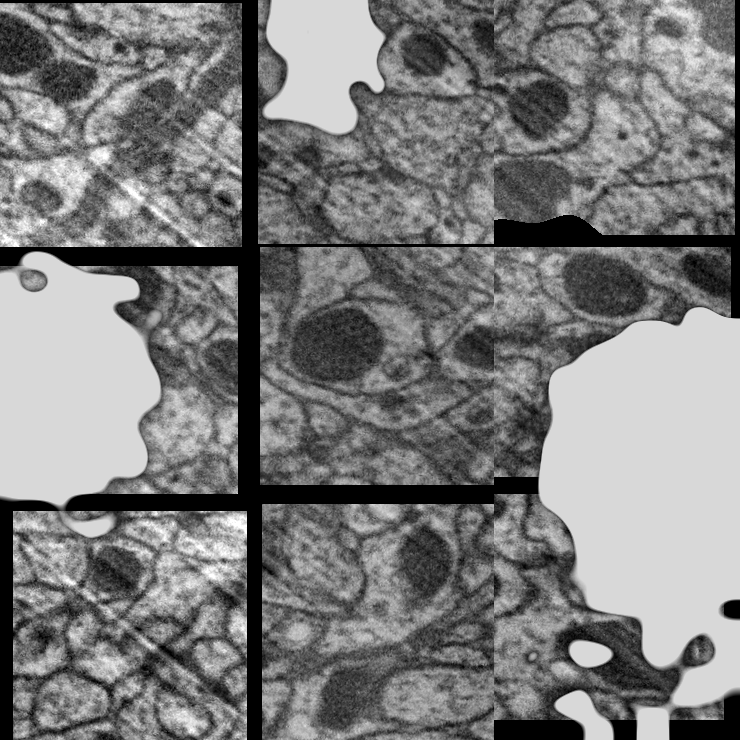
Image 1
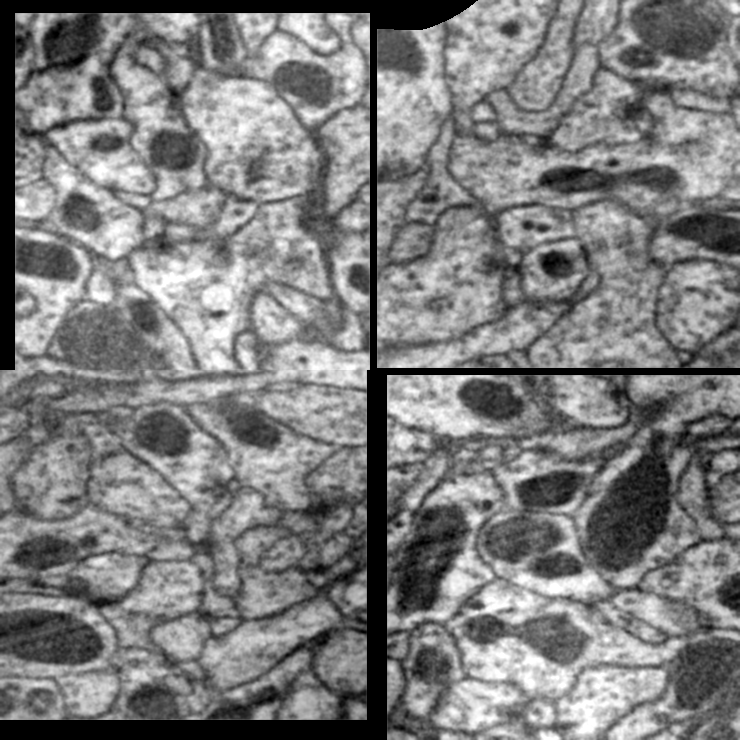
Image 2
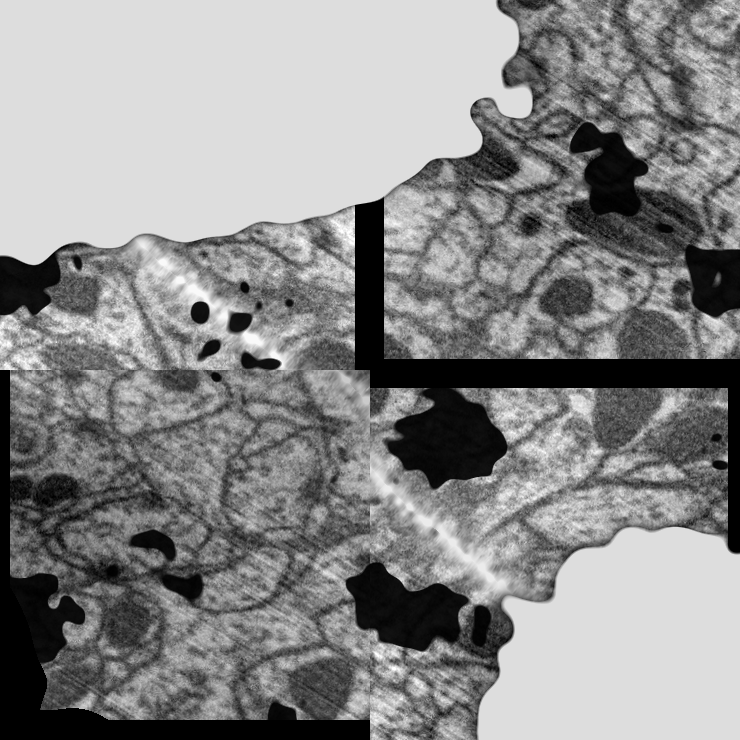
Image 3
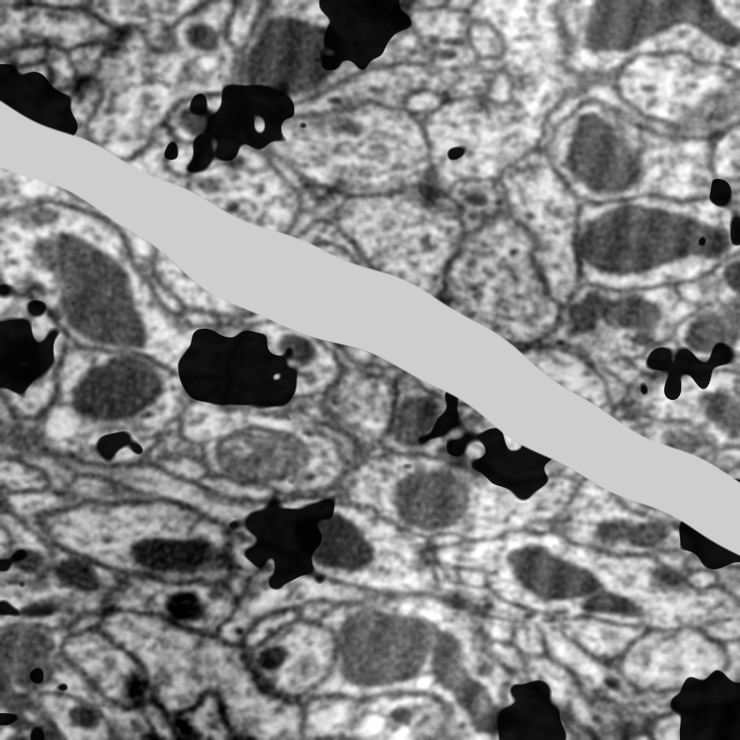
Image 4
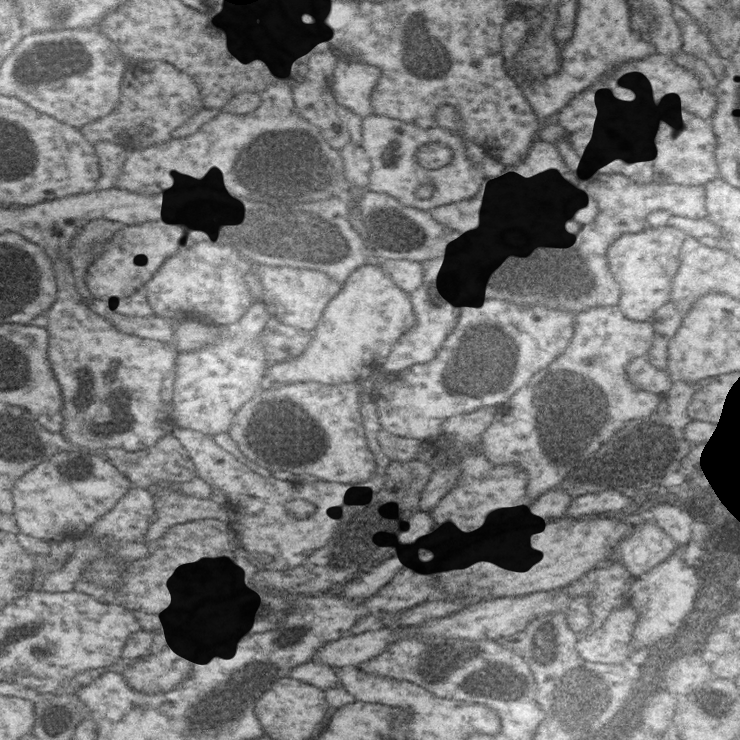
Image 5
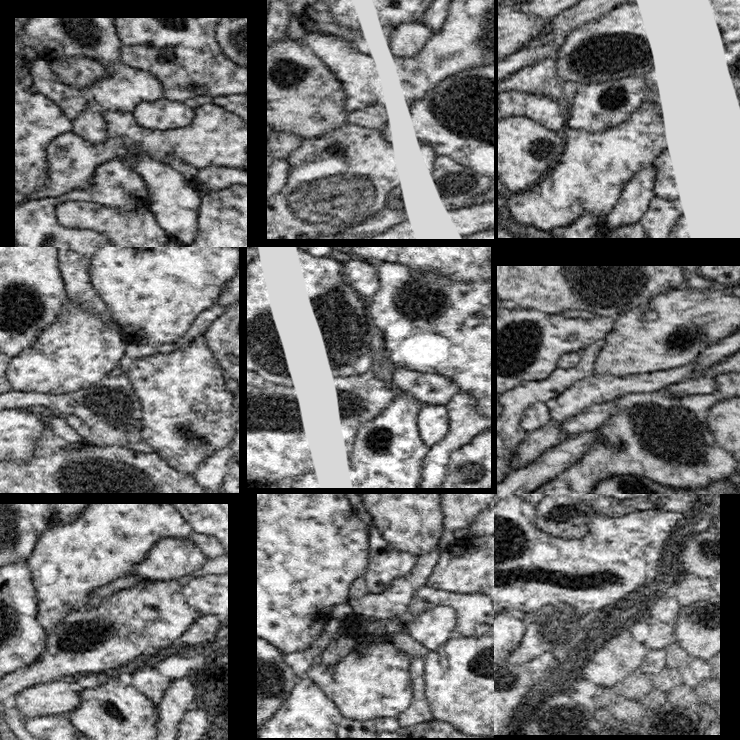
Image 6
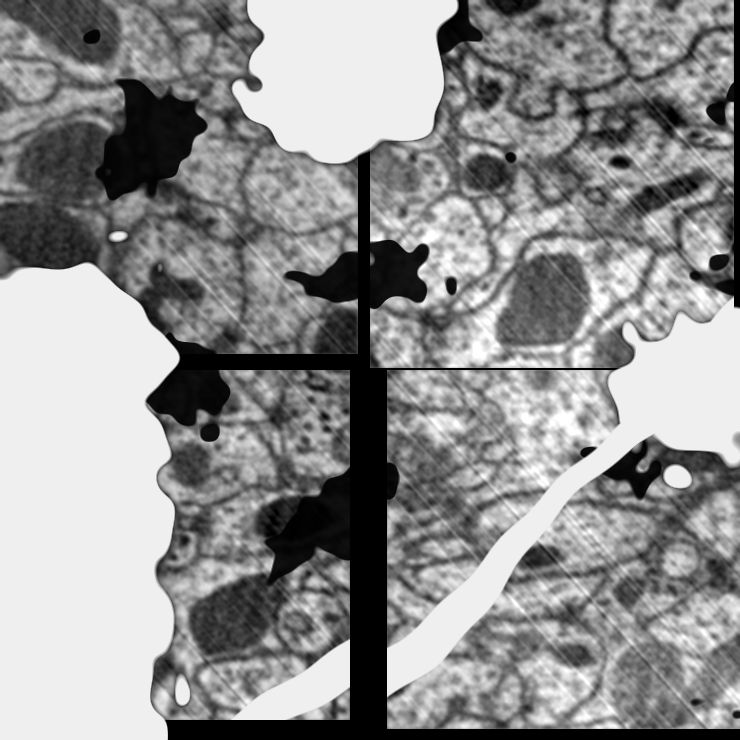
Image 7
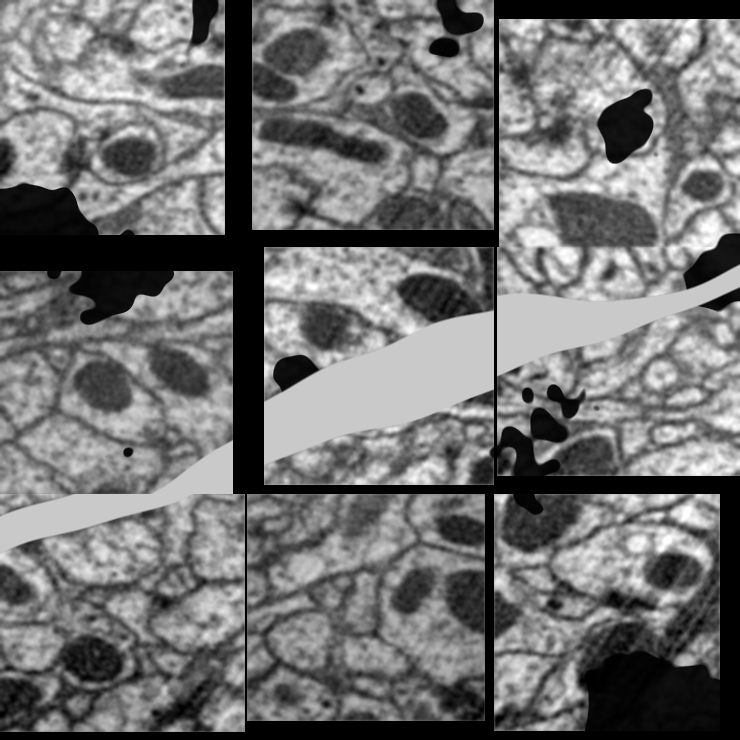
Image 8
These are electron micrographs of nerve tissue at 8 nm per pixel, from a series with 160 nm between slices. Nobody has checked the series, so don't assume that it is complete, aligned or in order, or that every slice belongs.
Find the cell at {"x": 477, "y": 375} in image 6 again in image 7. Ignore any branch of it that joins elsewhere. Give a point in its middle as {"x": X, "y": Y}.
{"x": 538, "y": 143}

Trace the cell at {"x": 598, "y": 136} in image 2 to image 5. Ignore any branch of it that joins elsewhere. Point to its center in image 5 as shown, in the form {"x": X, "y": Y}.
{"x": 156, "y": 97}

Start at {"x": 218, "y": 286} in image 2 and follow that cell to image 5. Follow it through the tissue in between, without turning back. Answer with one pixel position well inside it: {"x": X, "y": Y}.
{"x": 565, "y": 266}

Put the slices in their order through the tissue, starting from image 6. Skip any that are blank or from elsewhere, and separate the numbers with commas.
6, 4, 7, 5, 3, 1, 8, 2

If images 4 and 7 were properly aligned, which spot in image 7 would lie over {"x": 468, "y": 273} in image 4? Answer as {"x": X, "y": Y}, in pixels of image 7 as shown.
{"x": 214, "y": 302}

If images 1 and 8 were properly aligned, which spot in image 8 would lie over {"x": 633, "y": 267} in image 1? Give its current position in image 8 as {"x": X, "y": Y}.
{"x": 358, "y": 300}

